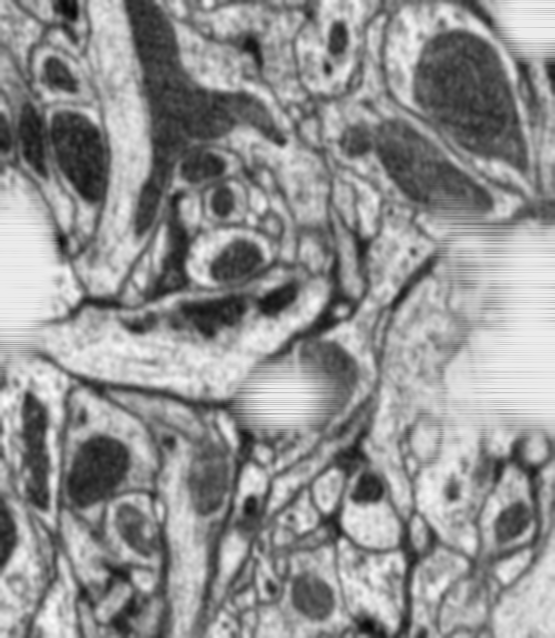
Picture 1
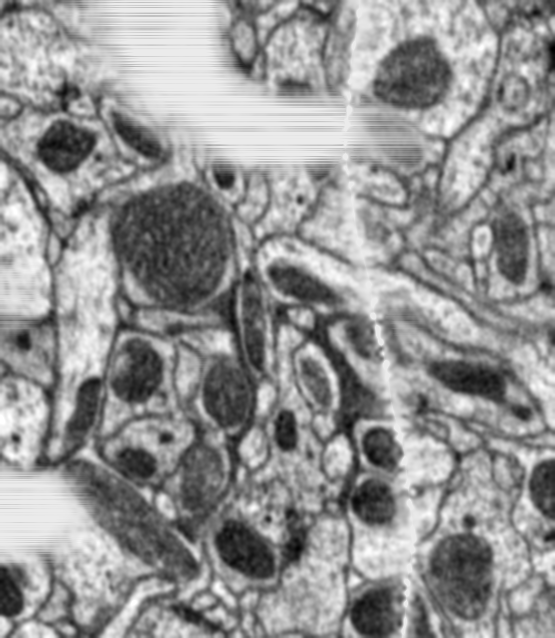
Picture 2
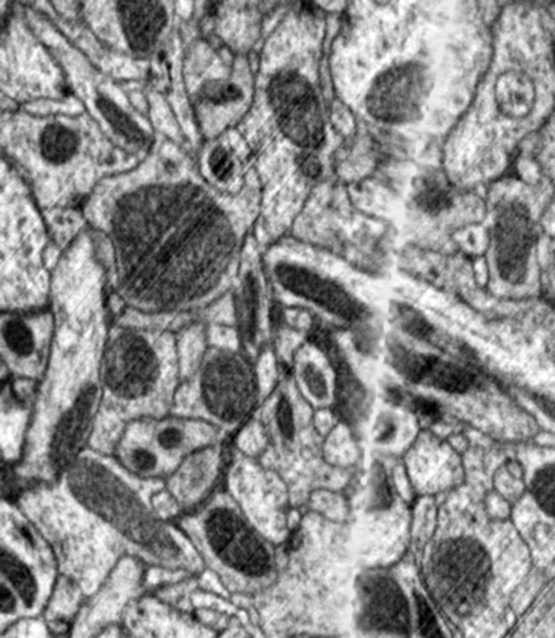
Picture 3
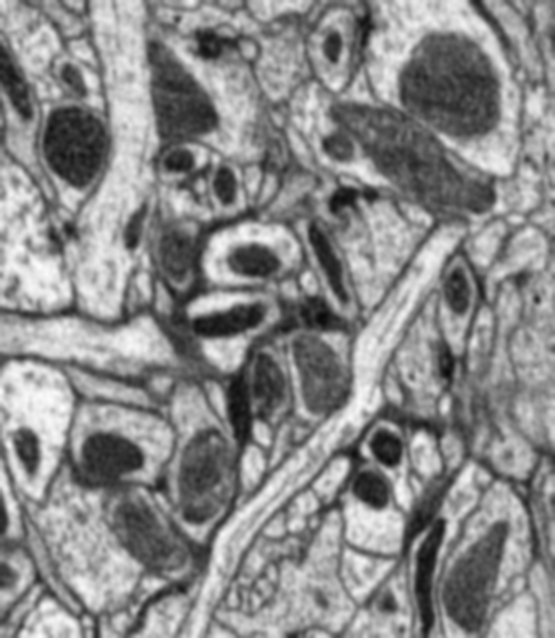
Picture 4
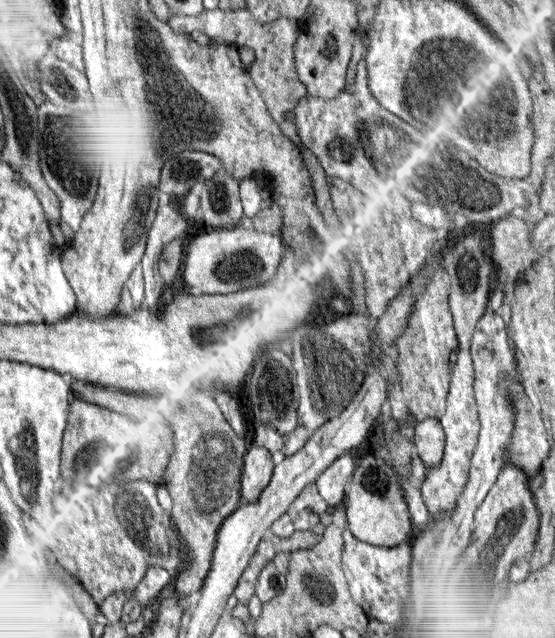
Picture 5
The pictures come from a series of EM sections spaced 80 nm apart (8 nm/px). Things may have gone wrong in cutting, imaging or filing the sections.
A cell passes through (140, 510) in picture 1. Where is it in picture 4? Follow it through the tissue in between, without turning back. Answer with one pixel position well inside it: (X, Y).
(102, 539)

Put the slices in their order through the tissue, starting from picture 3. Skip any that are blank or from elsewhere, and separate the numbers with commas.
3, 2, 4, 5, 1

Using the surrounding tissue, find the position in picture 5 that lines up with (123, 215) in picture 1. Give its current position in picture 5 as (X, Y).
(118, 221)

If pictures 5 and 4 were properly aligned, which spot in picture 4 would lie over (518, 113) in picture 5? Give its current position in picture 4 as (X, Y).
(513, 119)

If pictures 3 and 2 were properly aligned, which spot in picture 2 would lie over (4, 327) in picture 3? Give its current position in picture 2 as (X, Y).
(5, 330)

